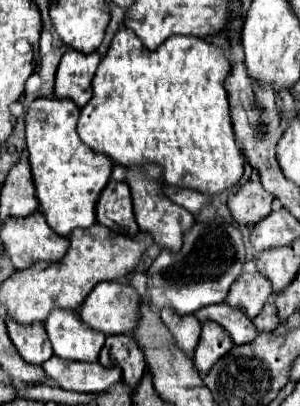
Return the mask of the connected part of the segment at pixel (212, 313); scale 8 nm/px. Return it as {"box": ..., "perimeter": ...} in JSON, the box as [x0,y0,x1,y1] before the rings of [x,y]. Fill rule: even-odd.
{"box":[195,304,259,344],"perimeter":[[[215,304],[215,306],[205,306],[203,310],[197,310],[195,316],[203,322],[203,320],[215,320],[219,322],[233,338],[235,344],[247,344],[251,342],[251,338],[255,338],[259,332],[255,330],[255,324],[251,318],[247,318],[241,310],[235,310],[231,306],[223,304]]]}

